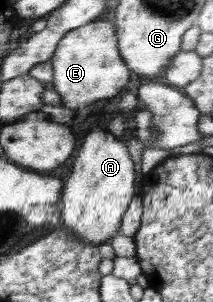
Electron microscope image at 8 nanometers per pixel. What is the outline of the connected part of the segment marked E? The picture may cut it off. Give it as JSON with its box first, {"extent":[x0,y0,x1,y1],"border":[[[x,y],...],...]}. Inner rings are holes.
{"extent":[49,19,131,112],"border":[[[113,19],[94,21],[69,32],[56,48],[49,61],[53,66],[53,88],[59,94],[62,107],[73,112],[91,106],[97,100],[115,97],[129,82],[131,74],[117,50],[117,36]]]}

